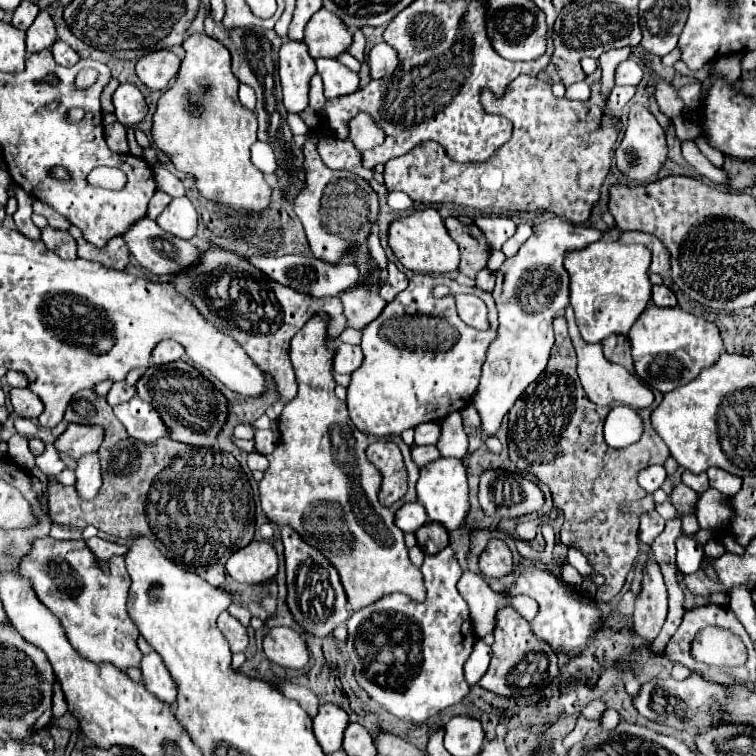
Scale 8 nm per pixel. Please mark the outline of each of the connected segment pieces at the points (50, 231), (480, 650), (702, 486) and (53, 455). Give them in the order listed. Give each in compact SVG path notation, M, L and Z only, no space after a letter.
M46 226L42 230L42 240L60 258L66 258L66 260L74 260L76 258L76 240L70 236L70 232Z
M476 640L474 650L468 658L468 662L464 664L464 674L466 674L466 682L470 686L478 684L478 680L484 676L486 668L490 664L490 646L484 644L484 640Z
M684 470L682 482L684 482L688 488L692 488L694 492L698 492L698 494L702 494L702 492L706 492L706 490L710 488L706 474L692 474L690 470Z
M46 444L46 452L42 456L36 458L36 466L40 472L44 472L46 476L54 476L54 474L60 474L66 464L58 464L60 462L60 454L56 452L56 448L52 444Z

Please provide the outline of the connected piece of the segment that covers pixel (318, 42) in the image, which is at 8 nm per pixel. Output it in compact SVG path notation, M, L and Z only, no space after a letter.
M322 8L306 24L304 42L312 58L336 58L352 44L352 32L336 14Z

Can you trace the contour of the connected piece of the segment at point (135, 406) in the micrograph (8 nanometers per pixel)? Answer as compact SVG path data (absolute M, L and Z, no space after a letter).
M134 396L132 400L128 400L124 404L114 406L114 414L124 424L130 438L134 438L138 442L144 442L150 446L158 438L168 436L168 430L162 422L162 416L158 414L158 410L154 410L154 406L140 400L138 396Z

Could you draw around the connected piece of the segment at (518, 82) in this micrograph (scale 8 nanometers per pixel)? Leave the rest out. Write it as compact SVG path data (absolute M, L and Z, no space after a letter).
M518 76L508 88L504 98L496 98L490 92L482 94L482 104L488 112L500 114L514 122L512 140L508 140L496 154L480 164L460 164L446 158L446 152L432 140L416 146L412 152L392 158L385 164L384 184L388 192L406 192L414 204L438 204L452 202L476 210L498 208L512 212L536 212L546 210L568 222L584 224L600 198L600 188L610 170L610 150L616 142L616 118L608 108L608 96L602 94L602 84L590 86L590 98L586 102L572 102L568 98L556 98L548 82L536 76Z

